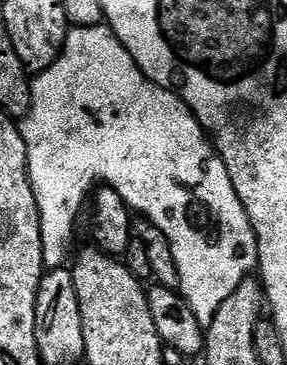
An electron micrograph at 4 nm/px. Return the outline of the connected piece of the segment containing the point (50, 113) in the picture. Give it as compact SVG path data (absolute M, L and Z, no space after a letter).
M105 23L97 24L91 28L71 27L65 33L66 41L58 60L51 68L44 69L33 77L30 85L30 113L21 121L20 131L26 143L26 165L30 175L30 185L36 198L36 206L40 214L40 238L42 239L42 263L47 269L63 267L71 259L70 247L74 244L74 223L78 220L78 211L82 203L91 199L92 193L99 186L105 186L116 190L120 198L139 217L145 218L163 231L165 238L171 243L172 255L176 260L176 270L179 271L179 289L182 296L192 306L192 314L204 326L209 326L216 310L257 269L258 266L258 243L256 234L250 225L248 214L232 186L232 178L228 178L228 170L224 166L218 149L208 139L206 131L198 123L194 113L190 111L185 100L181 96L175 96L173 92L161 88L138 69L138 63L128 54L126 47L120 43L118 36Z

